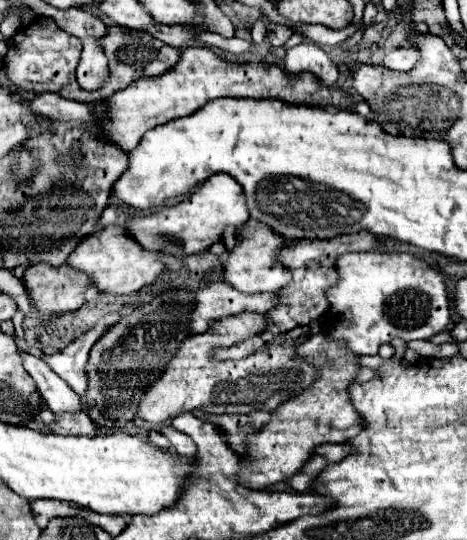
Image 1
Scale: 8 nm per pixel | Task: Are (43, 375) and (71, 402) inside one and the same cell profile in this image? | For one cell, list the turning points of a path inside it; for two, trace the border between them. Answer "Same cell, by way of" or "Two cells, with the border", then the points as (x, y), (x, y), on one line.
Same cell, by way of (58, 386)

